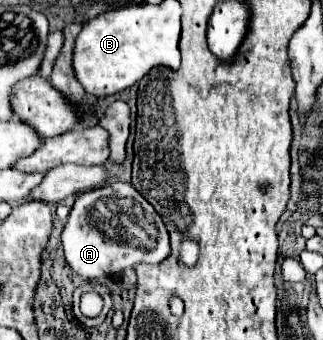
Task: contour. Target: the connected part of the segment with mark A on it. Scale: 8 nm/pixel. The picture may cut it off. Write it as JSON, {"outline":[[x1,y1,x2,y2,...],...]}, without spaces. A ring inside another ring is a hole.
{"outline":[[94,189,94,193,82,193,82,197,76,197,76,203,74,203,70,215,68,215,68,221,66,221,64,231,62,231,62,245,64,245,64,257,66,257,68,265,72,267,72,271,78,273,86,281,94,281,94,279,100,279,100,277,112,277,112,275,120,273,122,269,130,269,130,267,134,267,138,263,144,263,144,261,150,263,150,265,162,263,171,252,169,234,154,207,150,205,150,212,152,212,156,228,159,232,156,239,156,247,154,251,142,251,138,247,130,247,126,243,118,243,116,239,106,241,102,237,102,233,88,221,90,207,98,199,104,199,104,197,106,197,106,191,102,191,102,189]]}

